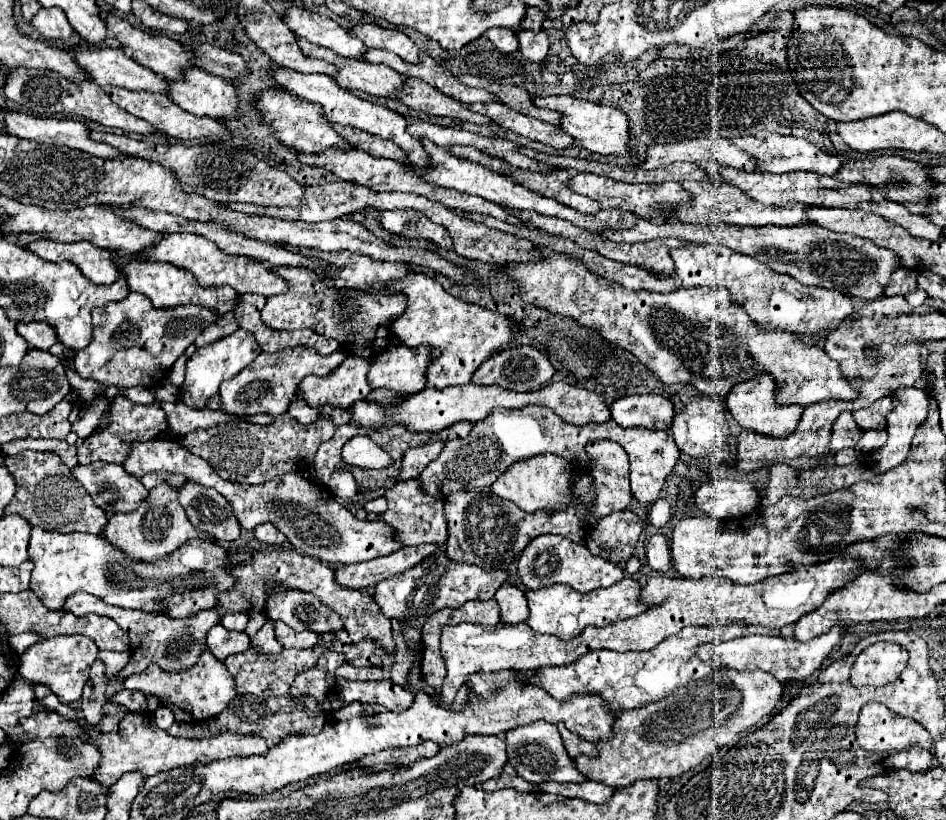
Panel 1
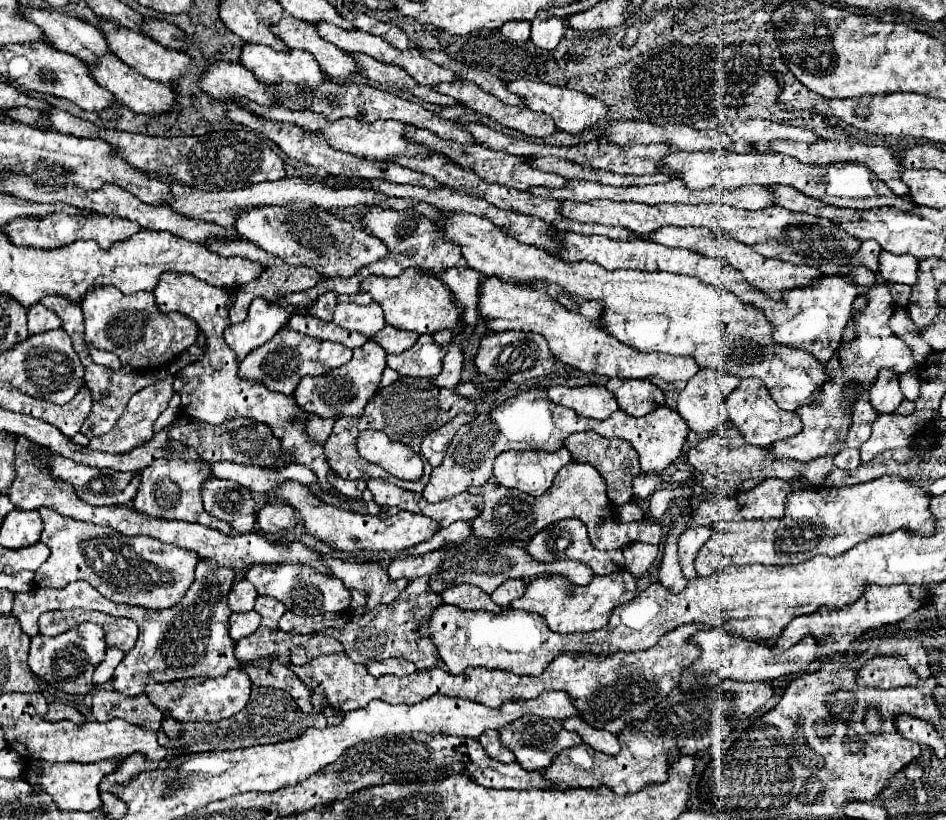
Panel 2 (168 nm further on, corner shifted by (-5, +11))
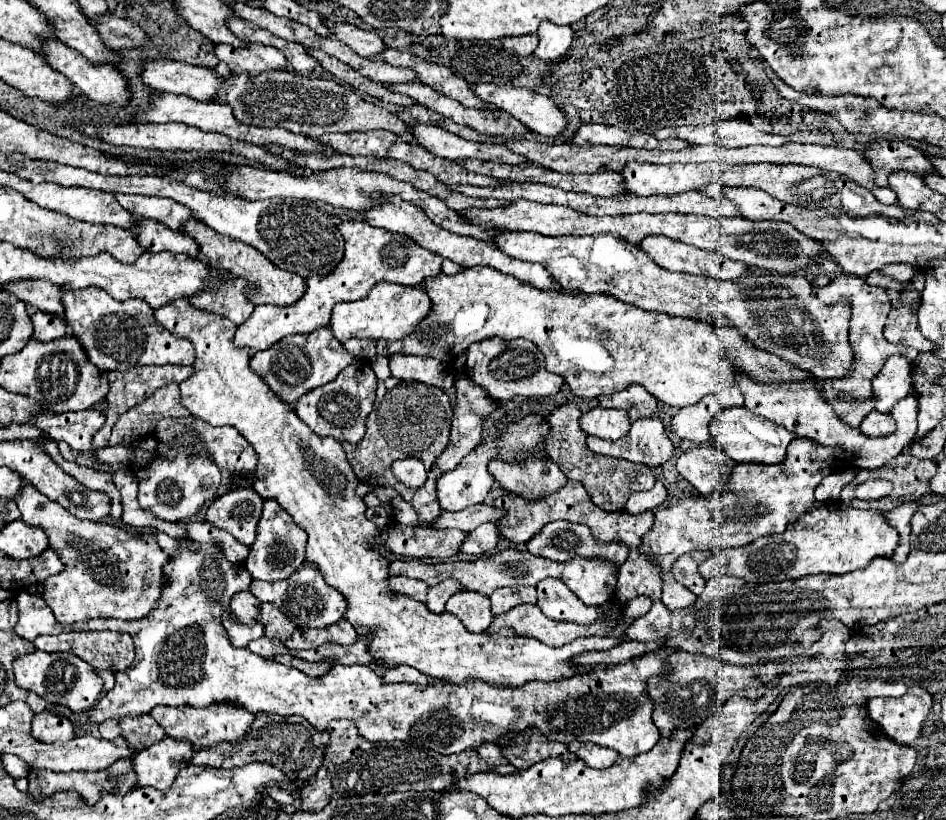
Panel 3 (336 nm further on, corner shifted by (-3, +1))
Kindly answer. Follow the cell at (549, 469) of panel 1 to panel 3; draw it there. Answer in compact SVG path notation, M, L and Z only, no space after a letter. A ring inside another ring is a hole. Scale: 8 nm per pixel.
M493 459L489 463L489 473L497 483L527 501L543 499L545 495L561 489L569 479L551 459L527 459L523 463L507 463Z

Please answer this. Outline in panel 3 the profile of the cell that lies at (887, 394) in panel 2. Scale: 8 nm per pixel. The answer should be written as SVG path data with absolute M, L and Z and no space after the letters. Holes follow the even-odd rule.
M891 355L891 359L887 359L879 375L873 379L875 409L881 413L889 413L897 401L911 393L911 389L911 365L905 357Z

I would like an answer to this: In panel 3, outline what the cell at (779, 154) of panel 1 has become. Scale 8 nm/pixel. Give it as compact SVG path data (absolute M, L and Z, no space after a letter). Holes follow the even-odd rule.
M731 119L731 121L717 121L711 125L699 127L675 127L675 137L685 139L691 145L723 145L727 149L747 147L747 145L783 145L789 139L783 135L771 135L753 129L753 125L745 119Z

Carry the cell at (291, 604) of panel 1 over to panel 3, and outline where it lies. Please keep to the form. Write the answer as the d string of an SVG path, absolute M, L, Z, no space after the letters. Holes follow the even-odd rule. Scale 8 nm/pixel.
M303 563L291 577L281 581L253 581L249 591L261 601L261 603L275 603L297 627L309 629L309 627L327 627L331 623L337 623L343 619L347 603L339 591L329 587L315 563Z

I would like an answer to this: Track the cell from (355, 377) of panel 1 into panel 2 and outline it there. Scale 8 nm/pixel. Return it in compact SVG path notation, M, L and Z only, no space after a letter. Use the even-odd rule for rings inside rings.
M369 341L361 349L353 351L353 359L349 363L325 373L325 377L303 377L293 397L301 409L323 419L361 417L365 405L373 399L375 391L379 389L383 369L385 369L385 351L375 341Z

